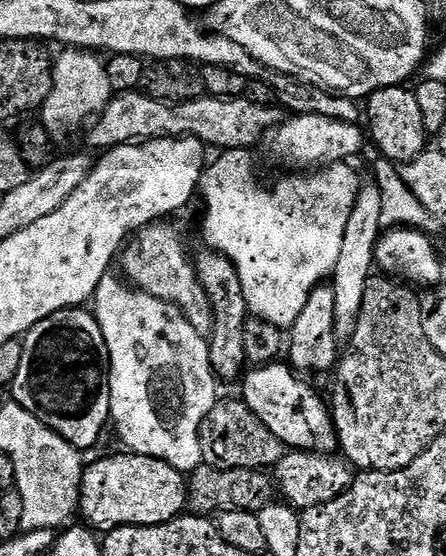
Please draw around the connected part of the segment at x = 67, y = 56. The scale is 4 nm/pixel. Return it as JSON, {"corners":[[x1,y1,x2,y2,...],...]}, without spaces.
{"corners":[[64,50,61,52,64,53,55,61,52,89,42,109,44,115,42,123,56,142,66,139,68,132,74,131,75,128,83,129,89,121,103,112,114,95,110,74,107,73,107,63,103,59,100,61,101,57,95,51]]}

